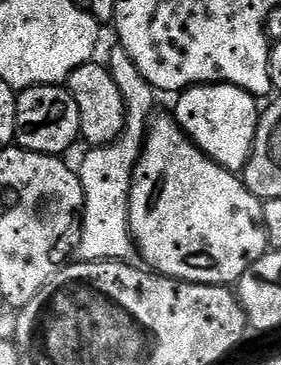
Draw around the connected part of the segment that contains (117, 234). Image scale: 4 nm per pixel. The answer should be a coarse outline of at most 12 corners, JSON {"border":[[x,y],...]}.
{"border":[[123,46],[105,65],[125,102],[125,128],[77,166],[83,223],[74,257],[136,253],[129,196],[157,110]]}

